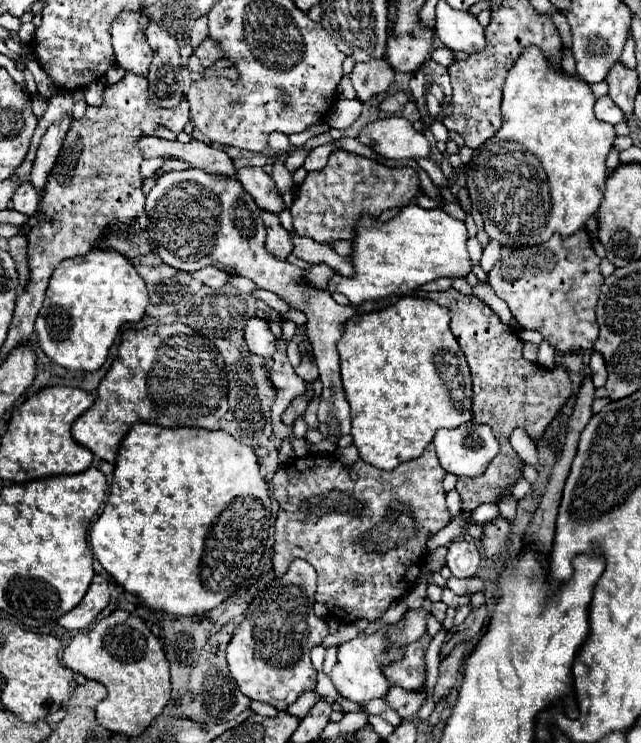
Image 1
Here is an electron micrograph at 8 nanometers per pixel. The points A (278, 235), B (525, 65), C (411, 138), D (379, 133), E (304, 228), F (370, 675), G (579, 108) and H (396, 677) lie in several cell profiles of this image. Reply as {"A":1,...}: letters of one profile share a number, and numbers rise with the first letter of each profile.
{"A":1,"B":2,"C":3,"D":3,"E":4,"F":5,"G":2,"H":6}

